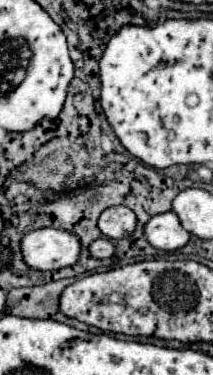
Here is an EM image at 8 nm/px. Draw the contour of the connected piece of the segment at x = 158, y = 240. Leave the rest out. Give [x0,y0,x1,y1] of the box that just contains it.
[144,211,190,251]

